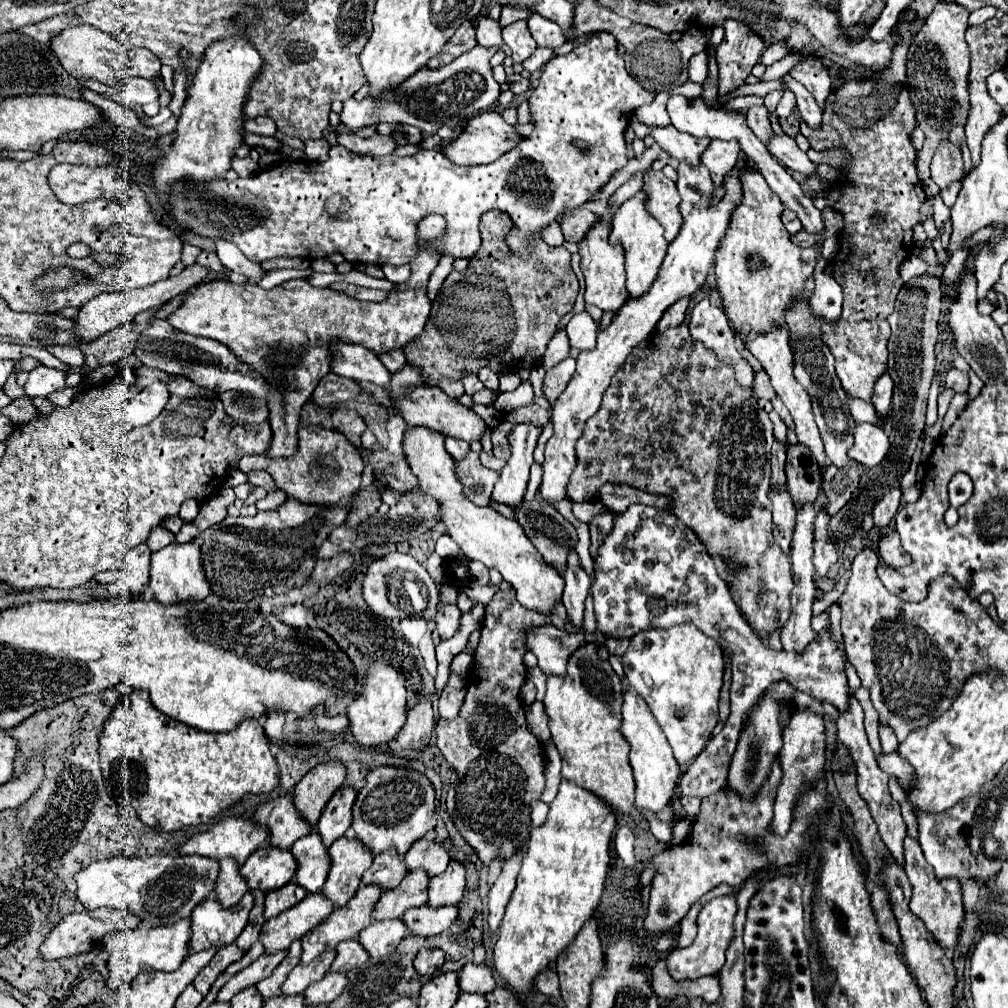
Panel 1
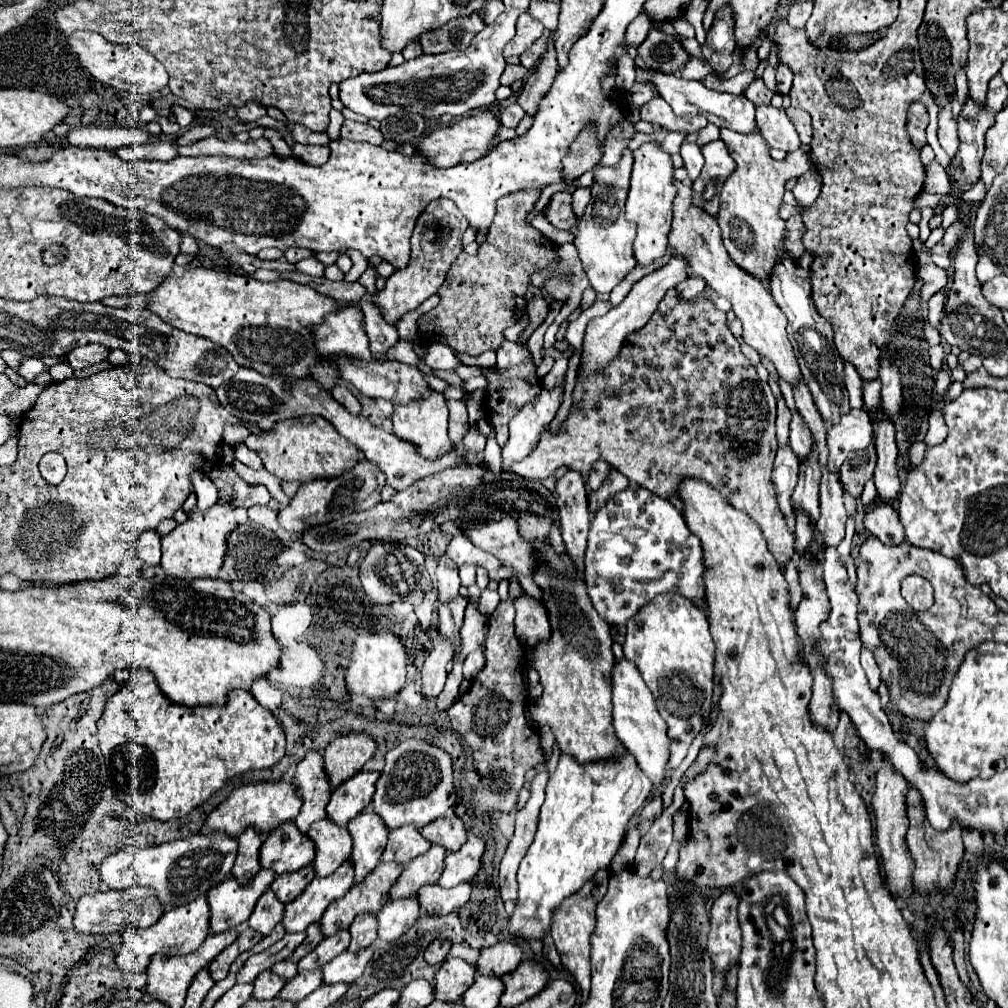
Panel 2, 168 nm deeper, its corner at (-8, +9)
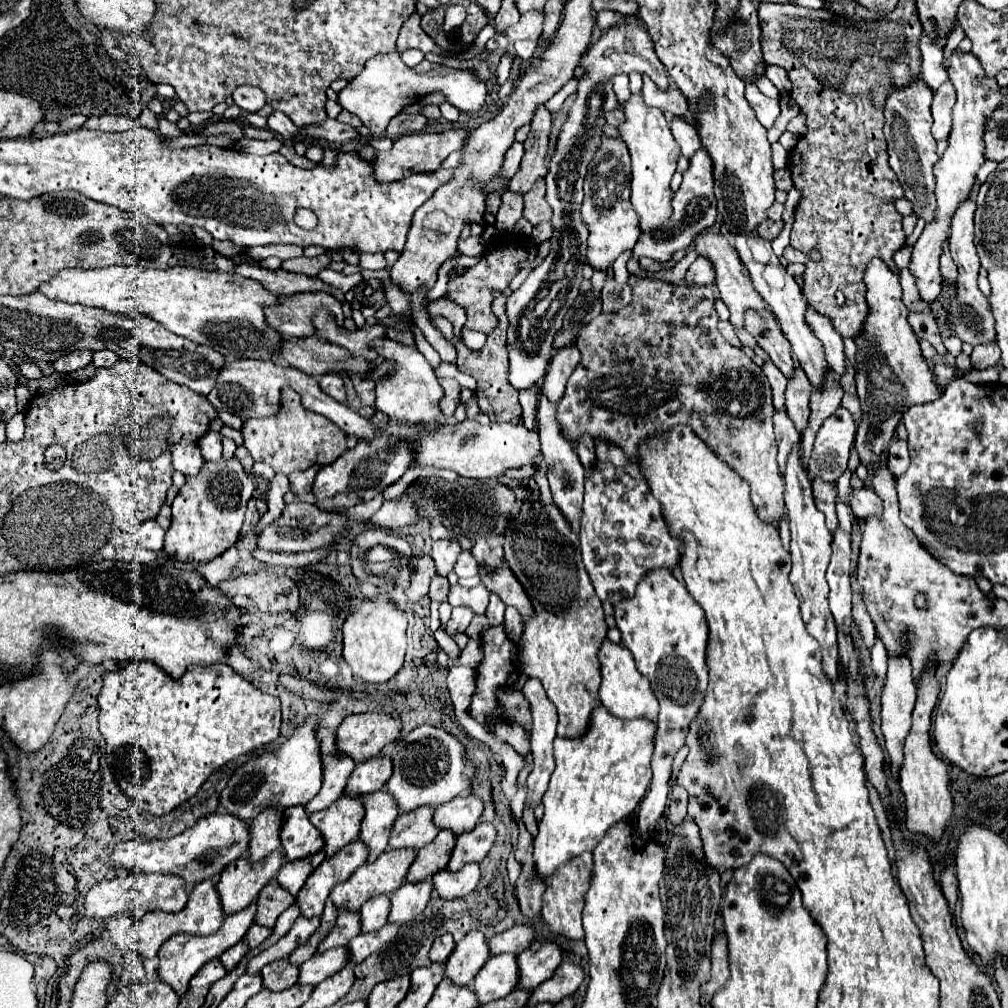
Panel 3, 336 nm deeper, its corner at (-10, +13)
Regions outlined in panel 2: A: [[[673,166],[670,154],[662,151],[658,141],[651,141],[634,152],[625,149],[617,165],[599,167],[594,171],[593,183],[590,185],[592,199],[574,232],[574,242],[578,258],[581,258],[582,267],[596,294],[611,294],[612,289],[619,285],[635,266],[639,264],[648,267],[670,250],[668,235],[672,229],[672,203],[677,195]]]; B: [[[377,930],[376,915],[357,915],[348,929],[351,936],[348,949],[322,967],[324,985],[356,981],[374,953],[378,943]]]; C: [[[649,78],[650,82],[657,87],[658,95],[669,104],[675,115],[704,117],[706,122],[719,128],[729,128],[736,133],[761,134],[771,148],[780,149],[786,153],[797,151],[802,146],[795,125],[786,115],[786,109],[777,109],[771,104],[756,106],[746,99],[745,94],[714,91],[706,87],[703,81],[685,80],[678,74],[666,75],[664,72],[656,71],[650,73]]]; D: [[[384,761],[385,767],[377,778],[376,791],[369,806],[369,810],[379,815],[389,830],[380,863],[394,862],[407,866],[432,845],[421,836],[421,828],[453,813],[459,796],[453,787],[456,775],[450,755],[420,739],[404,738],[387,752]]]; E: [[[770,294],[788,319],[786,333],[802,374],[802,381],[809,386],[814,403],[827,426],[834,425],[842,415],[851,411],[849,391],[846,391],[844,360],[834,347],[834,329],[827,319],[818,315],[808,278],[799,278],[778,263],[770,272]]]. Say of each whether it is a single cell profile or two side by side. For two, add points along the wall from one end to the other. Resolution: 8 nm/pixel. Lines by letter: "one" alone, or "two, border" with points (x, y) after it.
A: two, border (634, 152), (625, 200), (625, 216), (635, 223), (635, 236), (631, 248), (637, 264)
B: two, border (373, 947), (362, 948), (355, 952), (346, 950)
C: two, border (756, 106), (755, 119), (760, 133)
D: two, border (389, 830), (402, 825), (411, 825), (419, 830)
E: one

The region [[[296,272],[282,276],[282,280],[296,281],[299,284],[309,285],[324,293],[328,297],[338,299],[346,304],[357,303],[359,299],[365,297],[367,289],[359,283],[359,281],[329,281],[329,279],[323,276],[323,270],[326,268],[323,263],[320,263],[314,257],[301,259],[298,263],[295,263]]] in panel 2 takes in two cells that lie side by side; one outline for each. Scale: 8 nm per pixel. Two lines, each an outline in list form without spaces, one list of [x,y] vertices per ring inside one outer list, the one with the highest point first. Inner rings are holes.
[[[309,257],[306,259],[301,259],[298,263],[295,263],[296,272],[306,273],[307,275],[312,275],[312,277],[322,277],[323,270],[326,268],[323,263],[320,263],[314,257]]]
[[[293,272],[292,274],[283,275],[282,280],[296,281],[299,284],[309,285],[309,287],[314,288],[319,291],[319,293],[324,293],[328,297],[333,297],[333,299],[338,299],[346,304],[357,303],[359,299],[365,297],[367,294],[367,289],[359,283],[359,281],[329,281],[329,279],[322,277],[312,277],[312,275],[307,275],[306,273]]]

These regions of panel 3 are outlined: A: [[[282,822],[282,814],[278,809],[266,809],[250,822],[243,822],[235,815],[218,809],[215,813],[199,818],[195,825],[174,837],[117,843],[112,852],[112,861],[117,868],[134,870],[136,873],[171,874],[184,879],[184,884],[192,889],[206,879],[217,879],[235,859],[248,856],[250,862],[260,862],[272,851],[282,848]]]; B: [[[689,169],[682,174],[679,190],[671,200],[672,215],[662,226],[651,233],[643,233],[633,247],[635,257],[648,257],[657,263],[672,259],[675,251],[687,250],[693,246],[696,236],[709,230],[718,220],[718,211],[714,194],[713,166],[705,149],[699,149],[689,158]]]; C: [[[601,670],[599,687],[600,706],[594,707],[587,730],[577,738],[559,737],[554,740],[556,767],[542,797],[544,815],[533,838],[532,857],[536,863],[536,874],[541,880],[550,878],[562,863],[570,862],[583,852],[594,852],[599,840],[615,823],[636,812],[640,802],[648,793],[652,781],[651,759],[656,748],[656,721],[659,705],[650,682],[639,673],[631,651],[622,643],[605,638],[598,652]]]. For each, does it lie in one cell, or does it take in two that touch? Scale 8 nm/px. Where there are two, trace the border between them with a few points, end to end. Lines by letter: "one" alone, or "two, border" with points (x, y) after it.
A: two, border (250, 822), (247, 828), (249, 832), (247, 842), (248, 855)
B: one
C: two, border (601, 704), (612, 714), (619, 717), (635, 718), (642, 716), (646, 717), (654, 725)

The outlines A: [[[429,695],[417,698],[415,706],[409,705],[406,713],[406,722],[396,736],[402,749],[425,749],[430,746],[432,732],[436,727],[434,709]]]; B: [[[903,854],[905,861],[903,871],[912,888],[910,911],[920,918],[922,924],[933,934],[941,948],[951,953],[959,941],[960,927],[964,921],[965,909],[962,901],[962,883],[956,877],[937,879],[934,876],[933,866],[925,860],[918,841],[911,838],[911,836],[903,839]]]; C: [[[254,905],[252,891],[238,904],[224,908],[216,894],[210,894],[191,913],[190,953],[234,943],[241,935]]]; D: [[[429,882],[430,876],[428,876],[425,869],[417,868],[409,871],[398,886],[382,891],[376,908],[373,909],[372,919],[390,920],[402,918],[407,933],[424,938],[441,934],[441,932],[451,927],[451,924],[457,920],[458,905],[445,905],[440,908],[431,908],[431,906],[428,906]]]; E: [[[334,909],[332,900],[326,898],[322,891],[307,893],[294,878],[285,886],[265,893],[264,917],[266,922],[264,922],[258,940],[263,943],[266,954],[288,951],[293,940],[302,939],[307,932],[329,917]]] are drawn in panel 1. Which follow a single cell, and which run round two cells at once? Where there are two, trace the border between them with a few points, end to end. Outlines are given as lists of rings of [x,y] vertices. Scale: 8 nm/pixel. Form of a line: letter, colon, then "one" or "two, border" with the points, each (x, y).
A: one
B: one
C: one
D: two, border (426, 904), (423, 903), (411, 907), (402, 917)
E: two, border (307, 893), (299, 902), (266, 920)

